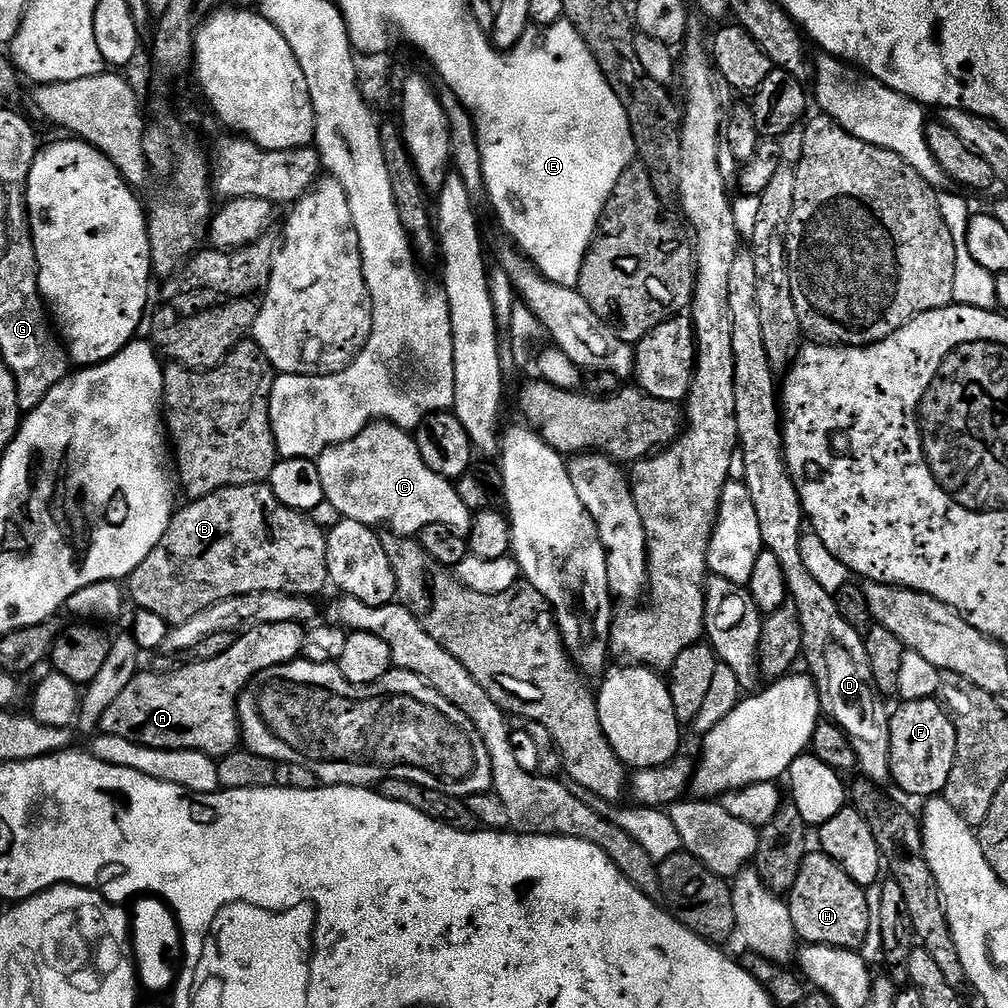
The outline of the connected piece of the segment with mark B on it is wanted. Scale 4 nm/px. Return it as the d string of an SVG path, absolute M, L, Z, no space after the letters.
M267 483L223 488L214 494L210 494L206 498L185 503L185 505L185 508L183 505L183 507L173 515L170 526L166 530L166 534L162 534L158 546L154 546L154 550L150 550L150 554L145 560L126 578L127 595L130 597L131 603L133 600L133 602L137 604L135 607L139 609L139 611L158 614L158 618L162 618L170 626L175 626L177 624L190 622L190 618L194 618L194 614L202 614L202 610L206 610L226 598L249 596L255 592L281 592L287 596L316 598L316 595L318 595L324 587L329 587L328 563L326 562L328 538L325 530L319 528L315 522L312 521L311 515L303 512L295 512L293 508L288 508L282 502L278 502L278 498L274 495L272 489L268 487Z

